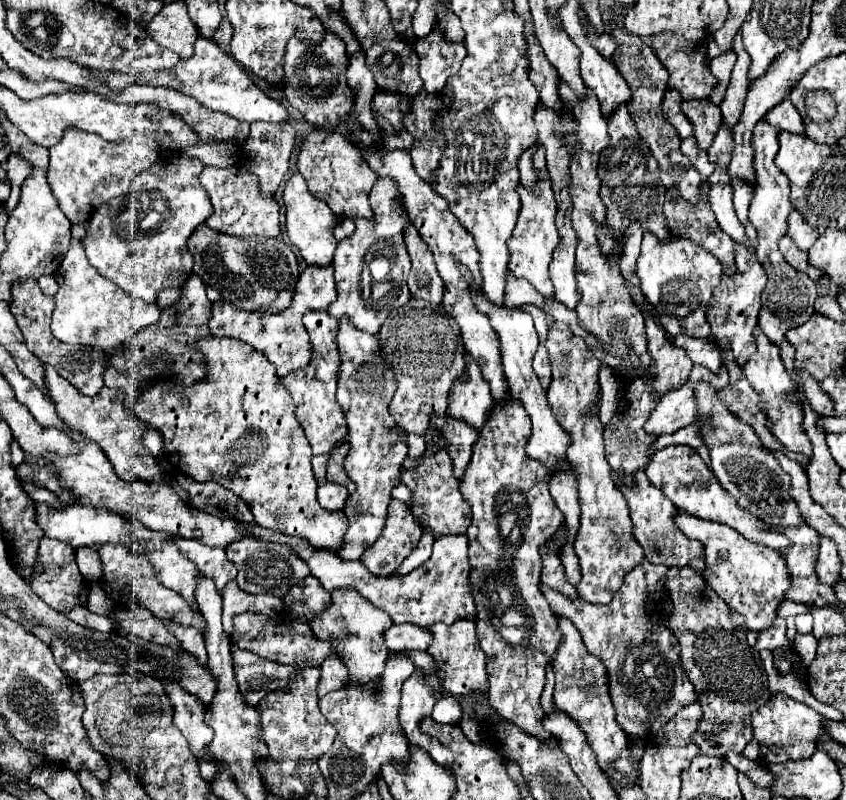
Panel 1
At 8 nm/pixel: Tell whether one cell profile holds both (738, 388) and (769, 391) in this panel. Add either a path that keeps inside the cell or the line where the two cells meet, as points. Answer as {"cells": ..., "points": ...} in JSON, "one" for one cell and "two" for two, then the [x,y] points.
{"cells":"two","points":[[743,368],[743,373],[746,375],[750,386],[759,392],[759,405],[762,407],[762,410],[766,411],[767,429],[771,431]]}

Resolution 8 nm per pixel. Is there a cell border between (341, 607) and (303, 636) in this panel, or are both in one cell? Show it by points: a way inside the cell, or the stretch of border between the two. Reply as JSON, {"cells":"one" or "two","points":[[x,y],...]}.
{"cells":"two","points":[[310,625],[311,629],[314,631],[315,637],[322,639],[326,642],[330,642],[330,644],[334,646],[334,648],[338,651],[339,657]]}

